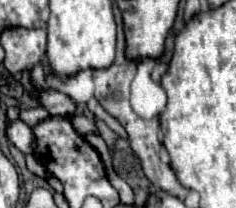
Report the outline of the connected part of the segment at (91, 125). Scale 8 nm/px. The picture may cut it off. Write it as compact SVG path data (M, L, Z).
M76 116L76 118L72 120L72 126L74 126L76 131L83 136L90 134L90 132L98 132L96 122L94 122L92 118L86 118L86 116Z

